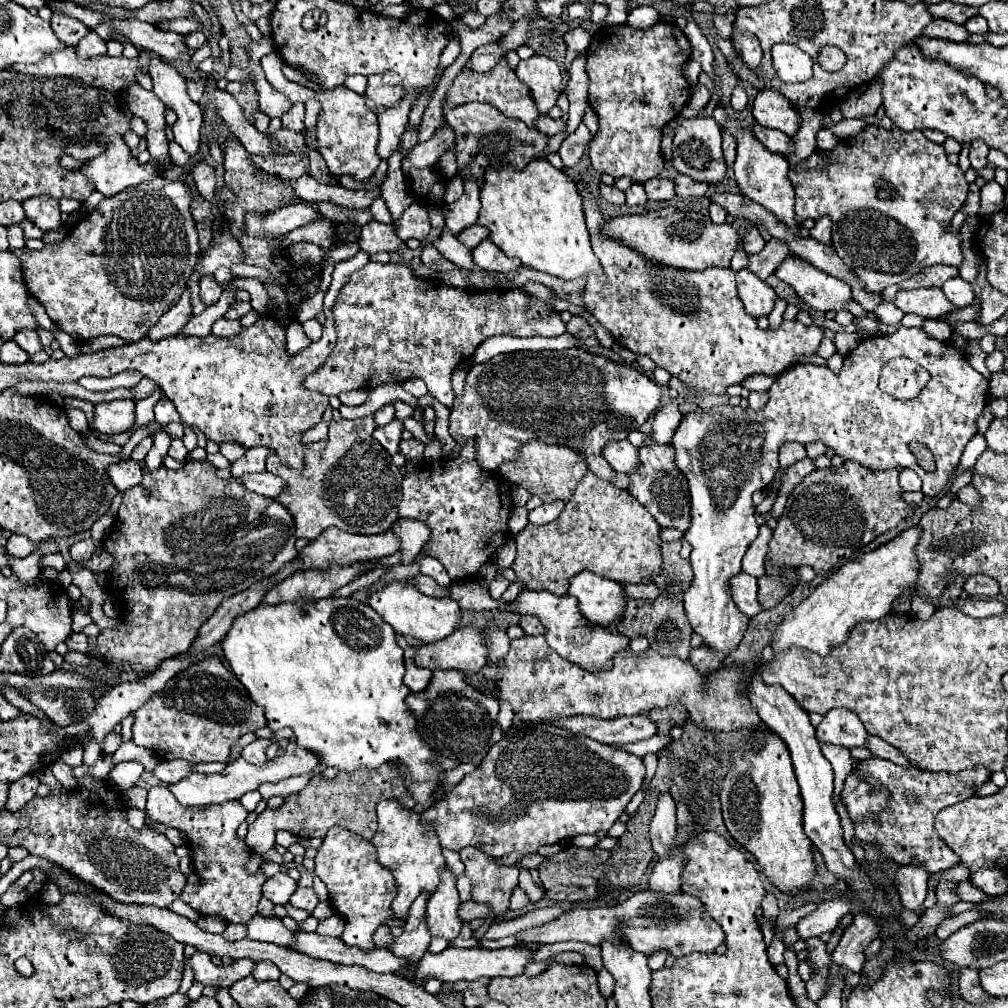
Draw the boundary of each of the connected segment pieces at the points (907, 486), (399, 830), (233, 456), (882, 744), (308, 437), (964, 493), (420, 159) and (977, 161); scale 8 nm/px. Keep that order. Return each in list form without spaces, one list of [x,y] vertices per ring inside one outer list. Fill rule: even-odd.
[[[904,469],[900,473],[900,487],[902,491],[920,491],[920,477],[910,469]]]
[[[382,799],[376,811],[378,811],[378,831],[372,839],[372,845],[376,849],[378,863],[382,863],[382,867],[386,867],[396,879],[398,895],[390,905],[394,919],[406,919],[408,909],[418,895],[422,893],[432,895],[436,891],[440,883],[440,871],[444,867],[444,857],[440,851],[438,837],[430,827],[420,823],[418,813],[404,809],[396,799]]]
[[[222,443],[220,445],[220,453],[228,459],[228,461],[236,461],[238,457],[242,457],[244,453],[246,453],[246,447],[242,447],[242,445],[238,445],[238,443]]]
[[[870,735],[870,737],[868,737],[866,747],[868,747],[868,751],[870,751],[872,755],[876,755],[876,757],[890,759],[892,763],[898,763],[898,765],[904,765],[904,767],[912,767],[912,765],[910,765],[910,761],[906,761],[906,757],[904,757],[896,747],[888,745],[888,743],[886,743],[886,741],[882,741],[880,737]]]
[[[322,419],[316,427],[308,429],[308,431],[302,435],[302,441],[304,441],[304,443],[320,441],[320,439],[324,439],[324,437],[326,437],[326,433],[328,433],[328,421],[326,421],[326,419]]]
[[[972,485],[962,487],[962,489],[960,489],[960,497],[962,497],[962,501],[966,501],[970,507],[978,507],[978,503],[980,503],[980,499],[982,499]]]
[[[446,125],[442,131],[434,133],[426,143],[420,143],[414,149],[410,149],[408,155],[404,157],[404,163],[410,163],[410,167],[414,169],[434,167],[438,157],[452,145],[454,145],[454,131],[450,129],[450,125]]]
[[[974,141],[972,149],[970,149],[970,163],[972,163],[972,167],[974,169],[986,167],[988,165],[986,157],[988,157],[988,147],[982,141]]]

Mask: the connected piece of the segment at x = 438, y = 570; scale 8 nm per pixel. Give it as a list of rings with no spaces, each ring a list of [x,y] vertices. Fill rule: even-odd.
[[[422,557],[422,559],[418,561],[418,565],[420,565],[420,571],[422,571],[424,575],[432,577],[440,587],[450,587],[452,581],[450,581],[446,569],[442,567],[442,563],[440,563],[438,559],[434,559],[434,557]]]

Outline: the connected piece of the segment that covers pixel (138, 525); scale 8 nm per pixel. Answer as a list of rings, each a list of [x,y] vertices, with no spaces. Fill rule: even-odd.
[[[188,461],[178,471],[160,467],[144,475],[140,485],[120,493],[122,505],[110,539],[104,541],[104,549],[116,557],[116,567],[110,571],[108,583],[112,595],[120,597],[126,625],[118,631],[104,629],[98,635],[98,655],[108,663],[124,663],[134,671],[154,671],[164,659],[190,649],[200,625],[224,599],[248,589],[258,579],[274,575],[298,555],[294,547],[294,519],[286,507],[264,495],[250,493],[234,477],[218,477],[216,471],[208,461]]]

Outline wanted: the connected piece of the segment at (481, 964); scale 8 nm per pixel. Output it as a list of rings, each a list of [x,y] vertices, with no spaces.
[[[448,945],[440,955],[432,955],[432,953],[426,953],[418,965],[416,965],[416,973],[414,977],[416,979],[440,979],[440,981],[476,981],[480,977],[500,977],[500,975],[508,975],[508,977],[514,977],[514,975],[522,975],[524,973],[524,967],[528,965],[528,961],[532,959],[532,951],[526,951],[526,949],[516,949],[516,947],[510,947],[510,949],[458,949],[458,947],[452,947]]]

